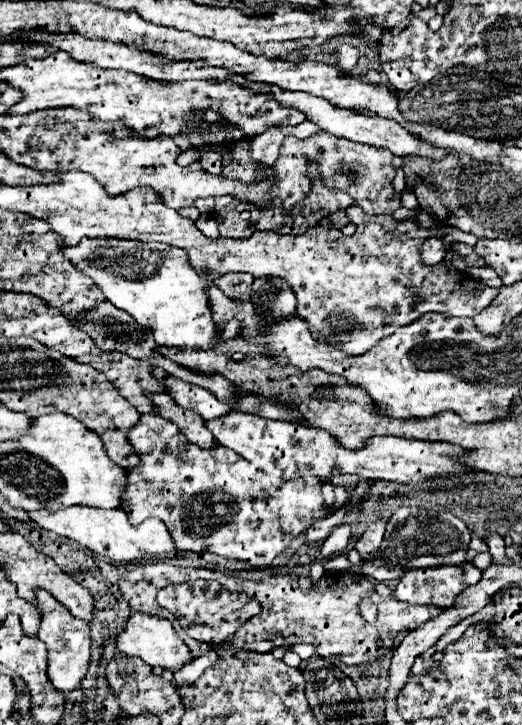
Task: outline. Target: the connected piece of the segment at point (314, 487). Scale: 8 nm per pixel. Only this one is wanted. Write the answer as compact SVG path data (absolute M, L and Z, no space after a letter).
M144 414L136 428L128 432L128 440L140 456L140 466L128 470L128 500L124 504L128 520L136 526L146 518L160 518L168 526L178 550L190 550L198 554L208 550L224 558L248 562L254 568L264 568L270 566L272 560L280 556L296 536L304 534L314 522L326 516L320 478L276 482L274 476L252 466L248 460L244 460L240 454L234 454L230 448L198 448L184 438L176 424L164 420L158 414Z

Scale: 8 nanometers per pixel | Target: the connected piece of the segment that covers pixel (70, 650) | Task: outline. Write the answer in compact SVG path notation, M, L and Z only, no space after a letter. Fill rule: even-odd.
M36 590L38 598L38 608L42 612L42 624L38 638L46 644L48 648L48 678L58 688L62 694L74 692L80 682L84 680L88 668L90 668L90 650L92 650L92 640L90 640L90 626L84 624L84 620L76 620L64 604L60 604L56 598L52 598L44 590Z

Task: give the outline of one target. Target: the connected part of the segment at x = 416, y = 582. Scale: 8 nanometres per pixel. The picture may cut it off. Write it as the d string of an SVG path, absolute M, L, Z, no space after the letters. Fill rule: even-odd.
M464 562L464 566L408 570L400 578L400 600L450 608L468 586L480 582L480 576L482 570L470 562Z

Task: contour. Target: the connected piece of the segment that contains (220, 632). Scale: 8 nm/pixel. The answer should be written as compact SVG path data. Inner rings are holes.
M194 580L194 582L182 582L182 584L168 584L166 588L162 588L158 592L158 604L166 610L170 610L176 620L180 622L180 626L186 630L186 634L194 640L200 642L208 642L208 644L220 644L226 636L234 634L238 624L236 622L244 622L250 616L260 612L260 604L246 596L246 594L236 594L236 592L228 592L224 586L220 586L214 580ZM224 600L232 600L232 602L244 602L244 606L232 606L232 610L228 612L228 620L222 620L222 602Z

